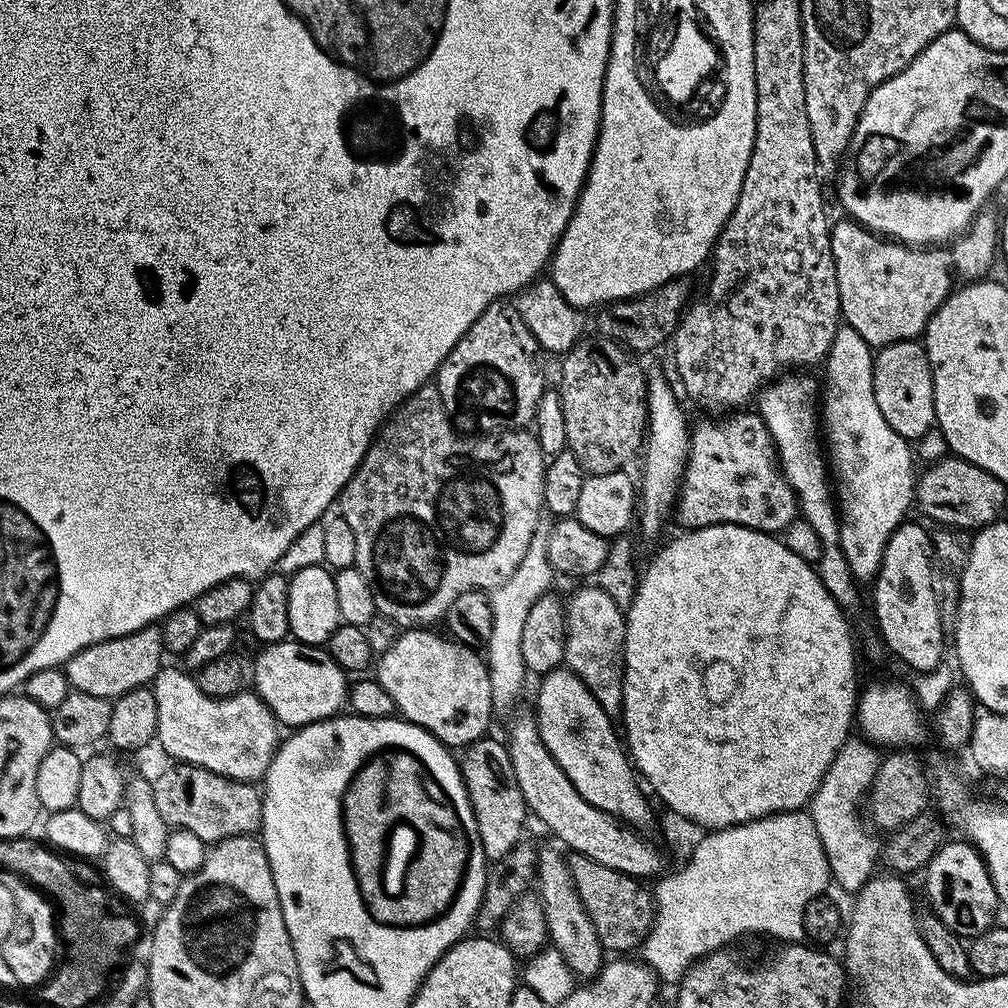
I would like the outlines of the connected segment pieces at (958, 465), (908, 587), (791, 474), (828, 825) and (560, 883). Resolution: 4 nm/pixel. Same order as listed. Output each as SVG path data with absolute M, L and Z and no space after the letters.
M955 454L929 463L924 469L914 484L914 500L918 508L920 504L921 510L933 520L933 525L979 530L999 517L996 515L1004 508L1006 485L994 478L994 474L961 460Z
M905 522L898 525L886 550L882 554L880 568L871 585L872 608L876 611L878 633L885 649L893 652L904 664L909 664L916 674L934 670L945 659L944 635L946 629L940 621L936 601L936 585L932 582L934 557L929 529L920 524Z
M784 374L773 380L759 393L758 411L772 435L780 470L796 491L799 515L822 538L824 557L818 565L822 586L826 586L841 608L851 610L856 604L858 581L840 549L838 504L830 491L830 468L822 451L822 432L818 427L818 380L808 375L812 374Z
M850 736L834 756L818 790L808 803L809 816L822 842L823 853L826 854L829 875L850 894L859 891L870 879L882 852L881 841L868 832L861 812L882 758L874 744L863 737L857 737Z
M541 847L539 849L536 861L536 884L538 889L540 888L538 899L544 905L544 921L548 926L551 947L556 948L558 954L562 954L573 977L588 982L595 978L604 967L606 950L598 938L598 930L586 906L582 906L582 898L578 894L576 883L568 869L565 853L559 847L556 848Z

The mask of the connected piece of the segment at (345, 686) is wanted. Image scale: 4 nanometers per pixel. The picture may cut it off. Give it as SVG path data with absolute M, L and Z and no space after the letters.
M289 638L287 640L283 640L282 642L278 642L277 644L263 645L260 651L255 653L254 660L256 660L256 665L254 665L253 668L250 668L251 683L252 680L254 683L256 683L256 685L254 685L254 691L256 695L259 696L265 704L267 704L268 709L270 709L271 712L275 714L277 721L279 721L281 725L287 726L287 724L289 724L289 729L292 730L303 728L305 724L313 724L314 722L318 722L319 720L330 720L333 716L337 715L337 713L339 713L341 709L345 707L348 698L350 680L345 672L340 669L340 667L338 666L338 662L334 662L334 658L330 658L327 647L317 646L314 644L304 644L301 640Z

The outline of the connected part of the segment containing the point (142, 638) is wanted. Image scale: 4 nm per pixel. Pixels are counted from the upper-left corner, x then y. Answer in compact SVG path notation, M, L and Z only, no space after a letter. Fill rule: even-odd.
M159 627L139 628L125 636L91 644L74 654L63 665L68 683L82 694L94 694L97 698L115 701L116 697L135 688L151 685L158 670L165 663L166 653Z

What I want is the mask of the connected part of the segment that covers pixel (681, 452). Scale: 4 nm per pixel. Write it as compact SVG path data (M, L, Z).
M656 372L647 377L648 381L648 430L646 443L642 448L644 473L638 476L638 524L648 536L656 536L670 520L680 490L680 479L684 476L684 467L688 461L688 441L690 422L684 418L684 412L676 401L676 392L672 384Z

